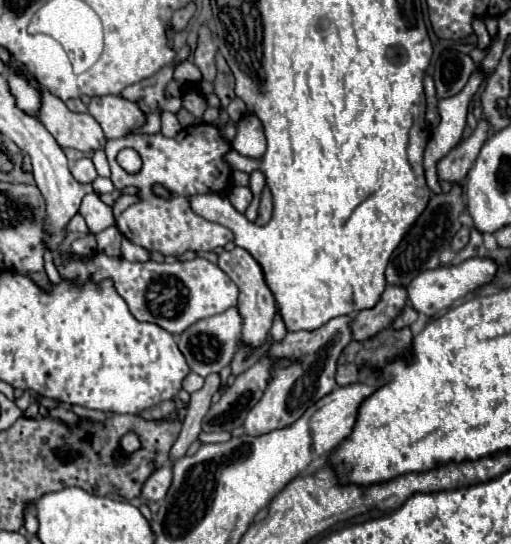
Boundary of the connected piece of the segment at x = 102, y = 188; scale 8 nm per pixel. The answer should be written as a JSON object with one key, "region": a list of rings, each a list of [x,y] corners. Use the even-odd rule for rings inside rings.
{"region":[[[98,176],[92,182],[92,186],[93,186],[94,191],[99,194],[107,194],[115,190],[113,182],[111,182],[110,178],[104,178],[100,176]]]}

